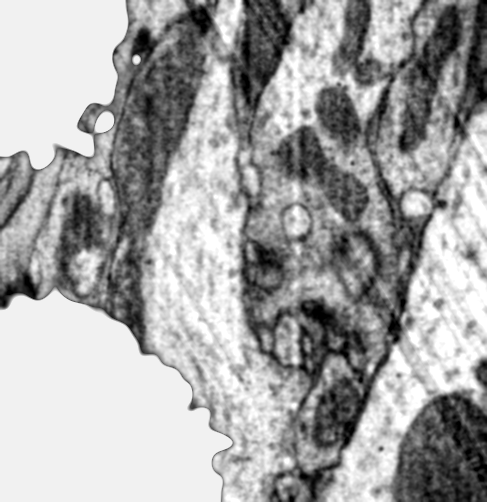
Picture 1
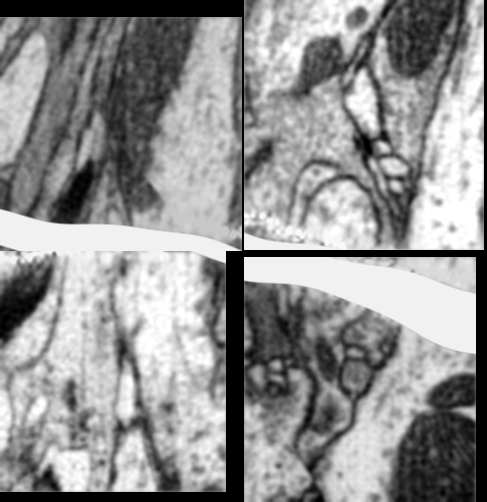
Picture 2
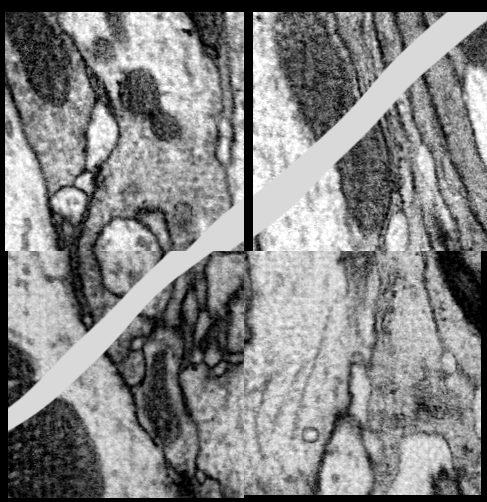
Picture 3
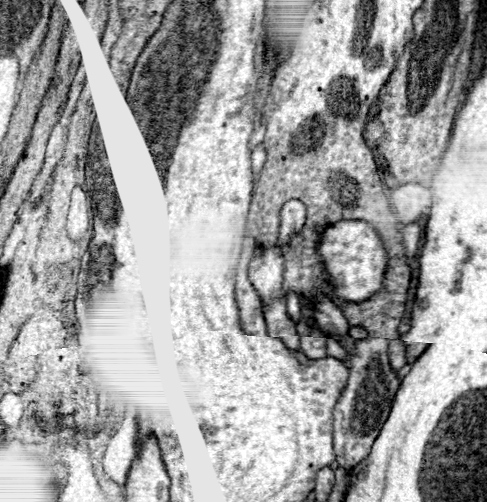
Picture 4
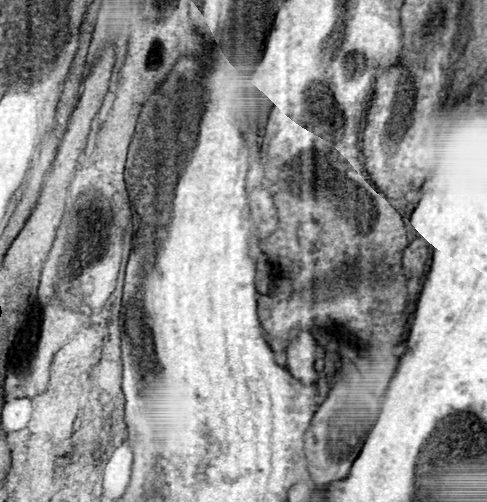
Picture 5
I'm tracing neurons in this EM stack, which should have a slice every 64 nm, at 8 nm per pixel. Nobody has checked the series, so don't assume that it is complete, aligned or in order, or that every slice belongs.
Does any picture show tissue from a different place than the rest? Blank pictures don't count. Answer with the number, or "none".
none

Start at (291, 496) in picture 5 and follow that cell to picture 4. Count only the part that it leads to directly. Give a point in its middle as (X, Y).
(325, 485)

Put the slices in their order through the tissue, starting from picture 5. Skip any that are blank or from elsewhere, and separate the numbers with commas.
5, 1, 4, 3, 2

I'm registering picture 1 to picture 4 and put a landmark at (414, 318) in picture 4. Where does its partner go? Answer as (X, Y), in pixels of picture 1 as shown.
(403, 327)

